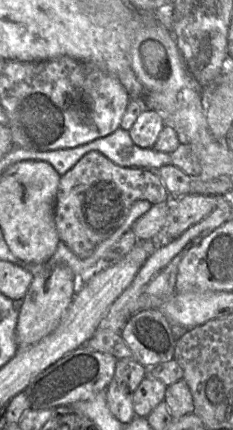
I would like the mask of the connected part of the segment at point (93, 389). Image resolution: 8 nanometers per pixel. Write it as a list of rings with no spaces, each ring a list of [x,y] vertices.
[[[81,346],[50,365],[26,387],[31,410],[52,410],[89,400],[107,388],[115,376],[118,359],[111,354]]]

